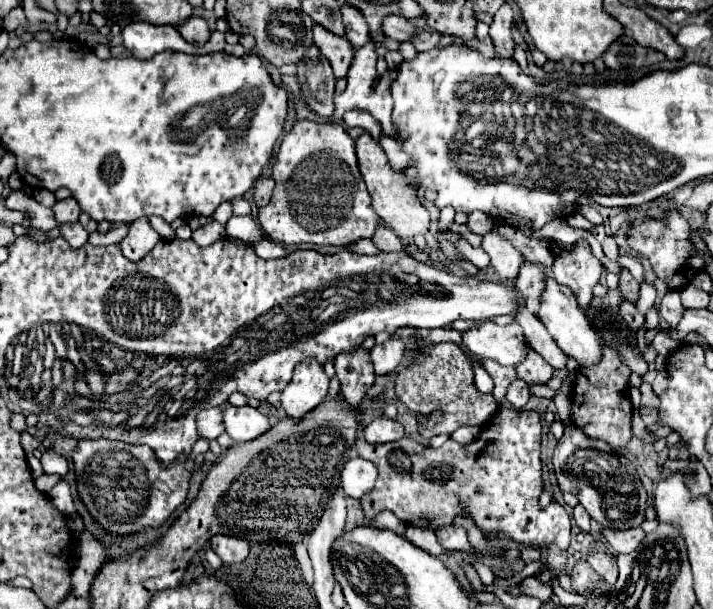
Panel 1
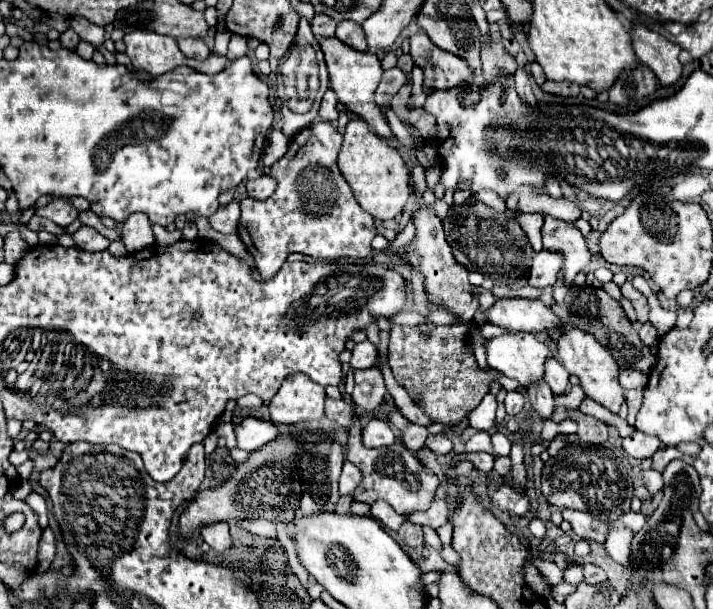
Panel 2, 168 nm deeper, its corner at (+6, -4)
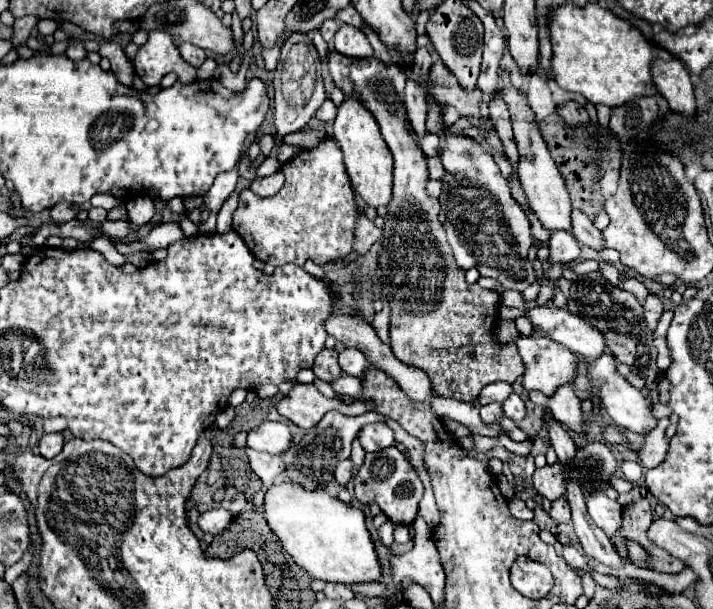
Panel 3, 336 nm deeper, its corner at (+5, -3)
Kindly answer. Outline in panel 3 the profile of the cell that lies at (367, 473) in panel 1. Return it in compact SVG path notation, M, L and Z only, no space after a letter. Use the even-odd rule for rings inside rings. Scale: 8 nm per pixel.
M350 459L340 461L338 467L334 469L334 477L336 477L336 481L338 481L340 485L346 485L346 483L352 479L352 475L354 475L354 465L352 465Z

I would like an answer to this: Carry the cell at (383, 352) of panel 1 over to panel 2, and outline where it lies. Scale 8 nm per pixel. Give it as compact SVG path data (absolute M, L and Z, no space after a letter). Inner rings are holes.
M365 340L361 344L355 344L353 358L351 358L351 368L355 368L355 370L373 368L377 364L377 358L379 358L379 350L375 348L375 344Z

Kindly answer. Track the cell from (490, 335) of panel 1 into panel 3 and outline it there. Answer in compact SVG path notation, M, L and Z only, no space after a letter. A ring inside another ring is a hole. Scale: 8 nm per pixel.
M518 337L516 341L518 353L524 361L524 389L526 391L542 391L546 397L552 397L562 385L568 385L578 375L578 357L570 353L564 345L558 345L556 341L550 341L550 337Z

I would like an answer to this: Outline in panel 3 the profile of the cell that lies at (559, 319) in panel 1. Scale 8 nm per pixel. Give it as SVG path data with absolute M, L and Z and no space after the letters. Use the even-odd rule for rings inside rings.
M604 353L602 357L598 357L592 367L588 369L590 373L590 379L592 379L592 385L594 387L600 387L600 397L602 397L602 407L606 409L606 413L610 415L610 419L624 427L624 429L630 429L632 433L650 433L656 425L658 425L658 419L654 417L652 413L652 403L646 401L646 395L632 387L622 375L618 375L616 371L616 359L608 353Z

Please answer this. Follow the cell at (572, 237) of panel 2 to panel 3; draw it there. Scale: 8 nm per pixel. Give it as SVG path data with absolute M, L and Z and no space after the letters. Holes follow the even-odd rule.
M500 69L500 77L502 77L502 99L506 101L508 109L510 109L510 117L512 117L512 125L514 125L514 139L518 143L518 151L520 151L520 165L518 165L518 175L522 181L522 187L526 191L528 197L528 205L530 209L536 213L536 217L542 221L542 225L550 231L570 231L572 223L570 223L570 197L564 185L564 179L556 167L556 163L550 157L550 151L538 131L538 125L534 121L534 113L526 103L526 97L520 89L516 89L510 83L510 75L508 71Z

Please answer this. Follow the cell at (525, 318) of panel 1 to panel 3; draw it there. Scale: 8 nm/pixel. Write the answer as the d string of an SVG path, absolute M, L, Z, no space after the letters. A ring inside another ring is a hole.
M564 385L556 391L554 397L546 397L540 391L531 391L529 399L537 406L550 407L552 415L562 423L568 425L574 433L586 435L586 419L580 409L580 399L574 395L570 385Z

